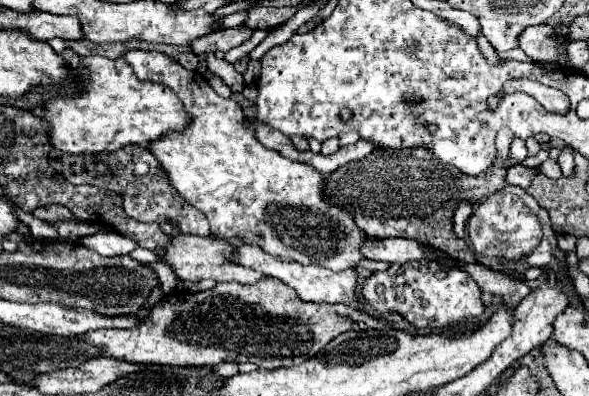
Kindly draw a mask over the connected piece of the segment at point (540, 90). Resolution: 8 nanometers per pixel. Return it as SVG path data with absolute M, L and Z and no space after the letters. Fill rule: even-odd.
M512 79L504 84L502 93L512 94L515 92L526 93L526 95L534 97L550 113L566 115L570 109L568 97L560 89L552 89L552 87L546 87L546 85L530 81L530 79Z

